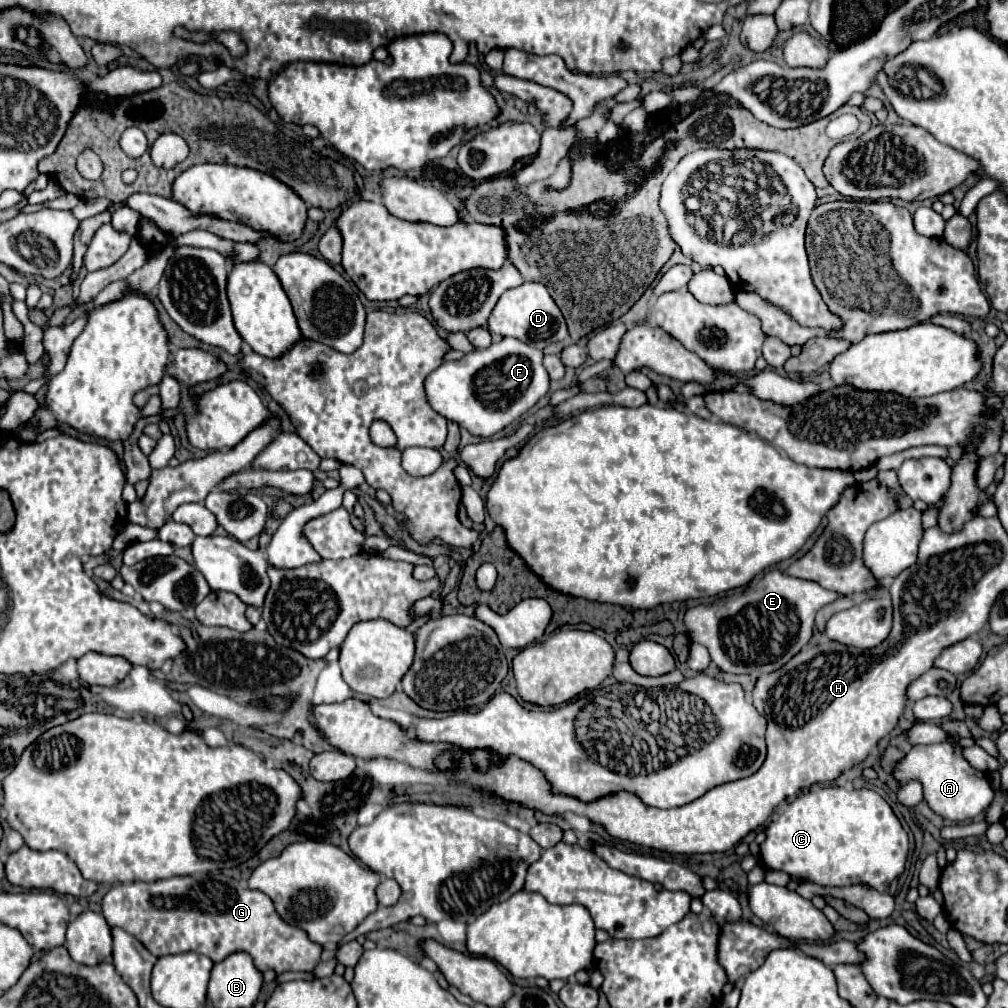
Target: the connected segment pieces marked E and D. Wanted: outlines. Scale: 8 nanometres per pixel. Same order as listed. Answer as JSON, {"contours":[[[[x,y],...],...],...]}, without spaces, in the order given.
{"contours":[[[[770,570],[740,594],[726,596],[710,606],[688,608],[684,624],[690,640],[706,646],[722,672],[758,676],[782,668],[796,656],[812,636],[814,614],[838,598],[838,592],[830,592],[816,582]]],[[[524,282],[518,288],[506,290],[490,314],[488,328],[494,334],[518,338],[520,342],[526,342],[528,346],[534,346],[538,350],[544,350],[548,344],[568,338],[566,322],[560,308],[556,306],[548,290],[536,282]]]]}

